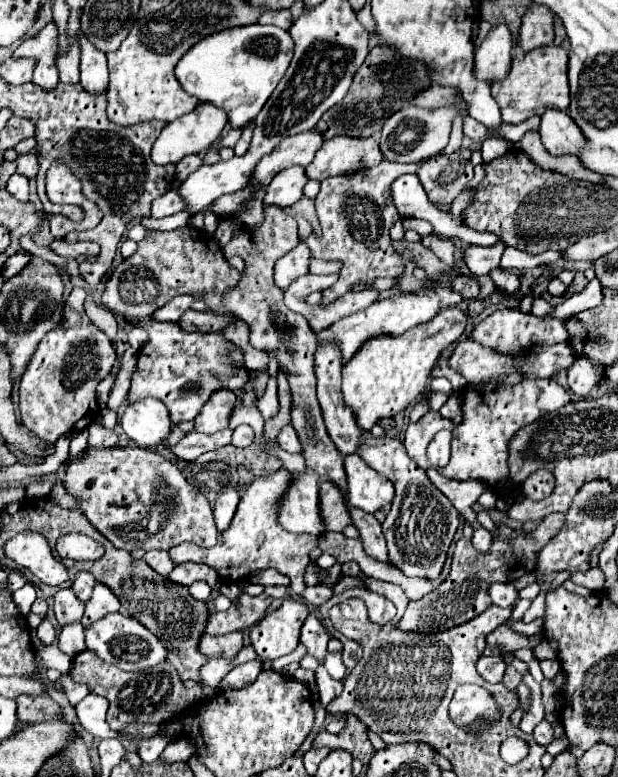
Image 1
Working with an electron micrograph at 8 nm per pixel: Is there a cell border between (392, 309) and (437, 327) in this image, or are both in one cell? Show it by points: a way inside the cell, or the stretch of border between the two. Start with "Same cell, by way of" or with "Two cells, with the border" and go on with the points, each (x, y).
Two cells, with the border (343, 363), (348, 362), (358, 351), (359, 345), (362, 345), (367, 339), (382, 334), (403, 334), (414, 326), (429, 322), (443, 309), (457, 305)

